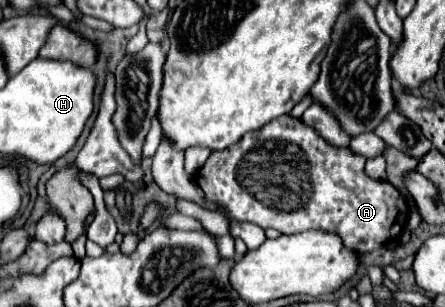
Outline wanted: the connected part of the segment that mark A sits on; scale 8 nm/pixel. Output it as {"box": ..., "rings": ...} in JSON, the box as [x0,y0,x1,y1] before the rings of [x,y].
{"box":[194,114,408,254],"rings":[[[290,114],[278,116],[256,132],[246,132],[236,144],[214,150],[194,180],[206,200],[218,204],[226,216],[238,222],[254,222],[262,228],[276,228],[282,234],[298,234],[306,230],[336,232],[348,250],[358,254],[372,252],[382,244],[398,238],[404,230],[408,204],[398,190],[384,180],[374,180],[364,172],[366,158],[350,148],[334,148],[312,126]]]}

